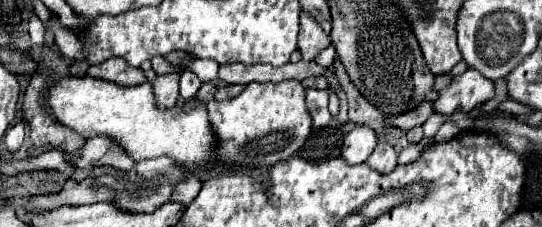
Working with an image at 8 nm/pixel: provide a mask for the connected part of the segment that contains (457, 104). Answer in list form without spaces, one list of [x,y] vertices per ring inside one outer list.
[[[469,68],[455,76],[449,86],[439,90],[439,98],[433,102],[433,110],[443,116],[453,112],[471,112],[473,108],[491,100],[493,94],[495,84]]]

